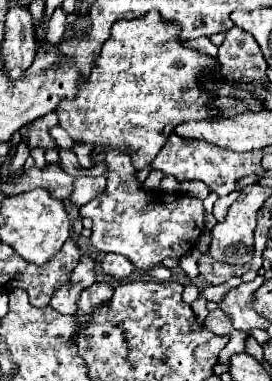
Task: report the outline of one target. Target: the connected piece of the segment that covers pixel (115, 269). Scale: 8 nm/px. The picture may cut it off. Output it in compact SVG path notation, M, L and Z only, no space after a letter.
M105 254L105 258L101 260L99 266L105 274L111 274L115 278L127 278L135 270L131 266L131 262L127 262L127 258L123 258L119 254Z

